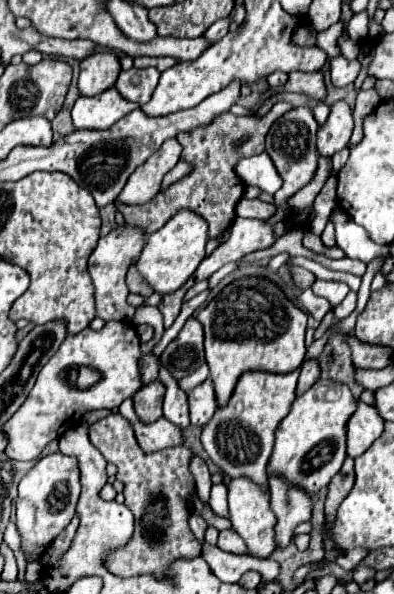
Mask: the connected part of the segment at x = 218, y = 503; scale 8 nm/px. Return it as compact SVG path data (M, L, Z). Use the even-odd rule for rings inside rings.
M214 484L210 492L210 506L220 516L228 518L228 488L224 484Z

